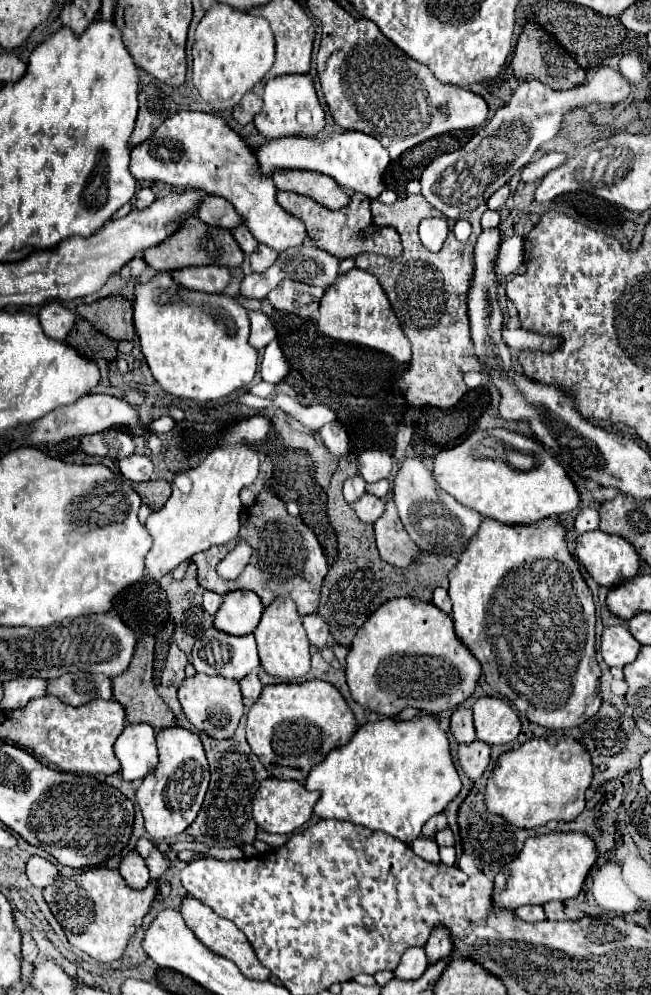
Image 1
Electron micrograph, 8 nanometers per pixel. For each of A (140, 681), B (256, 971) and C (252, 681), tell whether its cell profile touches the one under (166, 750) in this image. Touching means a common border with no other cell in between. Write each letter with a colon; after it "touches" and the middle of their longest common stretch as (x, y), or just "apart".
A: touches (166, 727)
B: apart
C: apart

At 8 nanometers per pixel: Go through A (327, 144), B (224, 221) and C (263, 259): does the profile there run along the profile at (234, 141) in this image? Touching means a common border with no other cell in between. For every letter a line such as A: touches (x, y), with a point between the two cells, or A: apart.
A: touches (256, 164)
B: touches (231, 205)
C: touches (270, 247)

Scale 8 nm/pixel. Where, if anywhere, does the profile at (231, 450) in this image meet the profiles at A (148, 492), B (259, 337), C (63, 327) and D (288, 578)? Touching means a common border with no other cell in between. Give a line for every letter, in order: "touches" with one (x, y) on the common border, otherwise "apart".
A: touches (167, 498)
B: apart
C: apart
D: touches (222, 544)

